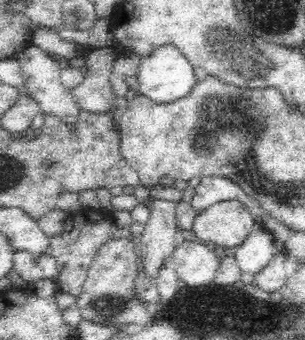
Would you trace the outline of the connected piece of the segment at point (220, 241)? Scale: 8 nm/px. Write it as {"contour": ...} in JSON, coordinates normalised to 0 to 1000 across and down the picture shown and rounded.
{"contour":[[[748,585],[708,591],[649,621],[630,685],[643,709],[695,709],[708,726],[734,721],[774,732],[813,691],[826,691],[833,668],[839,644],[807,621],[807,609],[774,585]]]}

